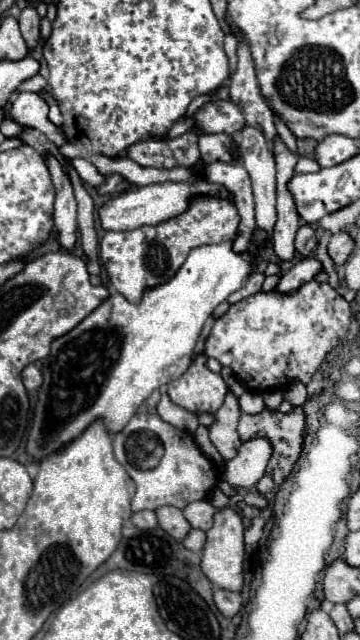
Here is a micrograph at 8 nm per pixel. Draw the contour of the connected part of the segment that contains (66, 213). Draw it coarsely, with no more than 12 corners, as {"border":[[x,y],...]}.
{"border":[[55,155],[47,167],[57,191],[53,219],[61,247],[75,245],[77,201]]}

